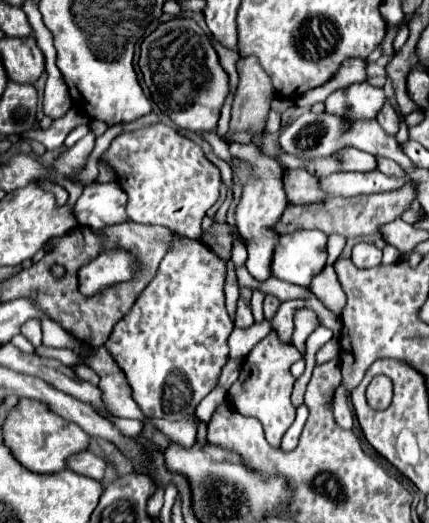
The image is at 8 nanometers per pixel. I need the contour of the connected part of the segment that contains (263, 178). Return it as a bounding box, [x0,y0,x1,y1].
[229,142,287,280]

